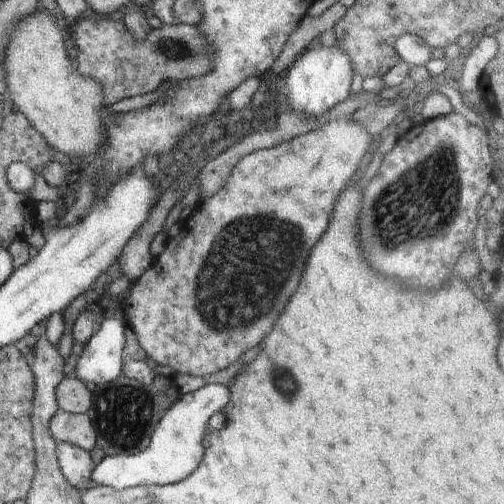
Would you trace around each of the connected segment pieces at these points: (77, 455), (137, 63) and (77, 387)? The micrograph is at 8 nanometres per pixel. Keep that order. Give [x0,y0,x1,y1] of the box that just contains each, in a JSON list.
[[55,442,95,491],[74,17,213,107],[55,376,92,413]]

